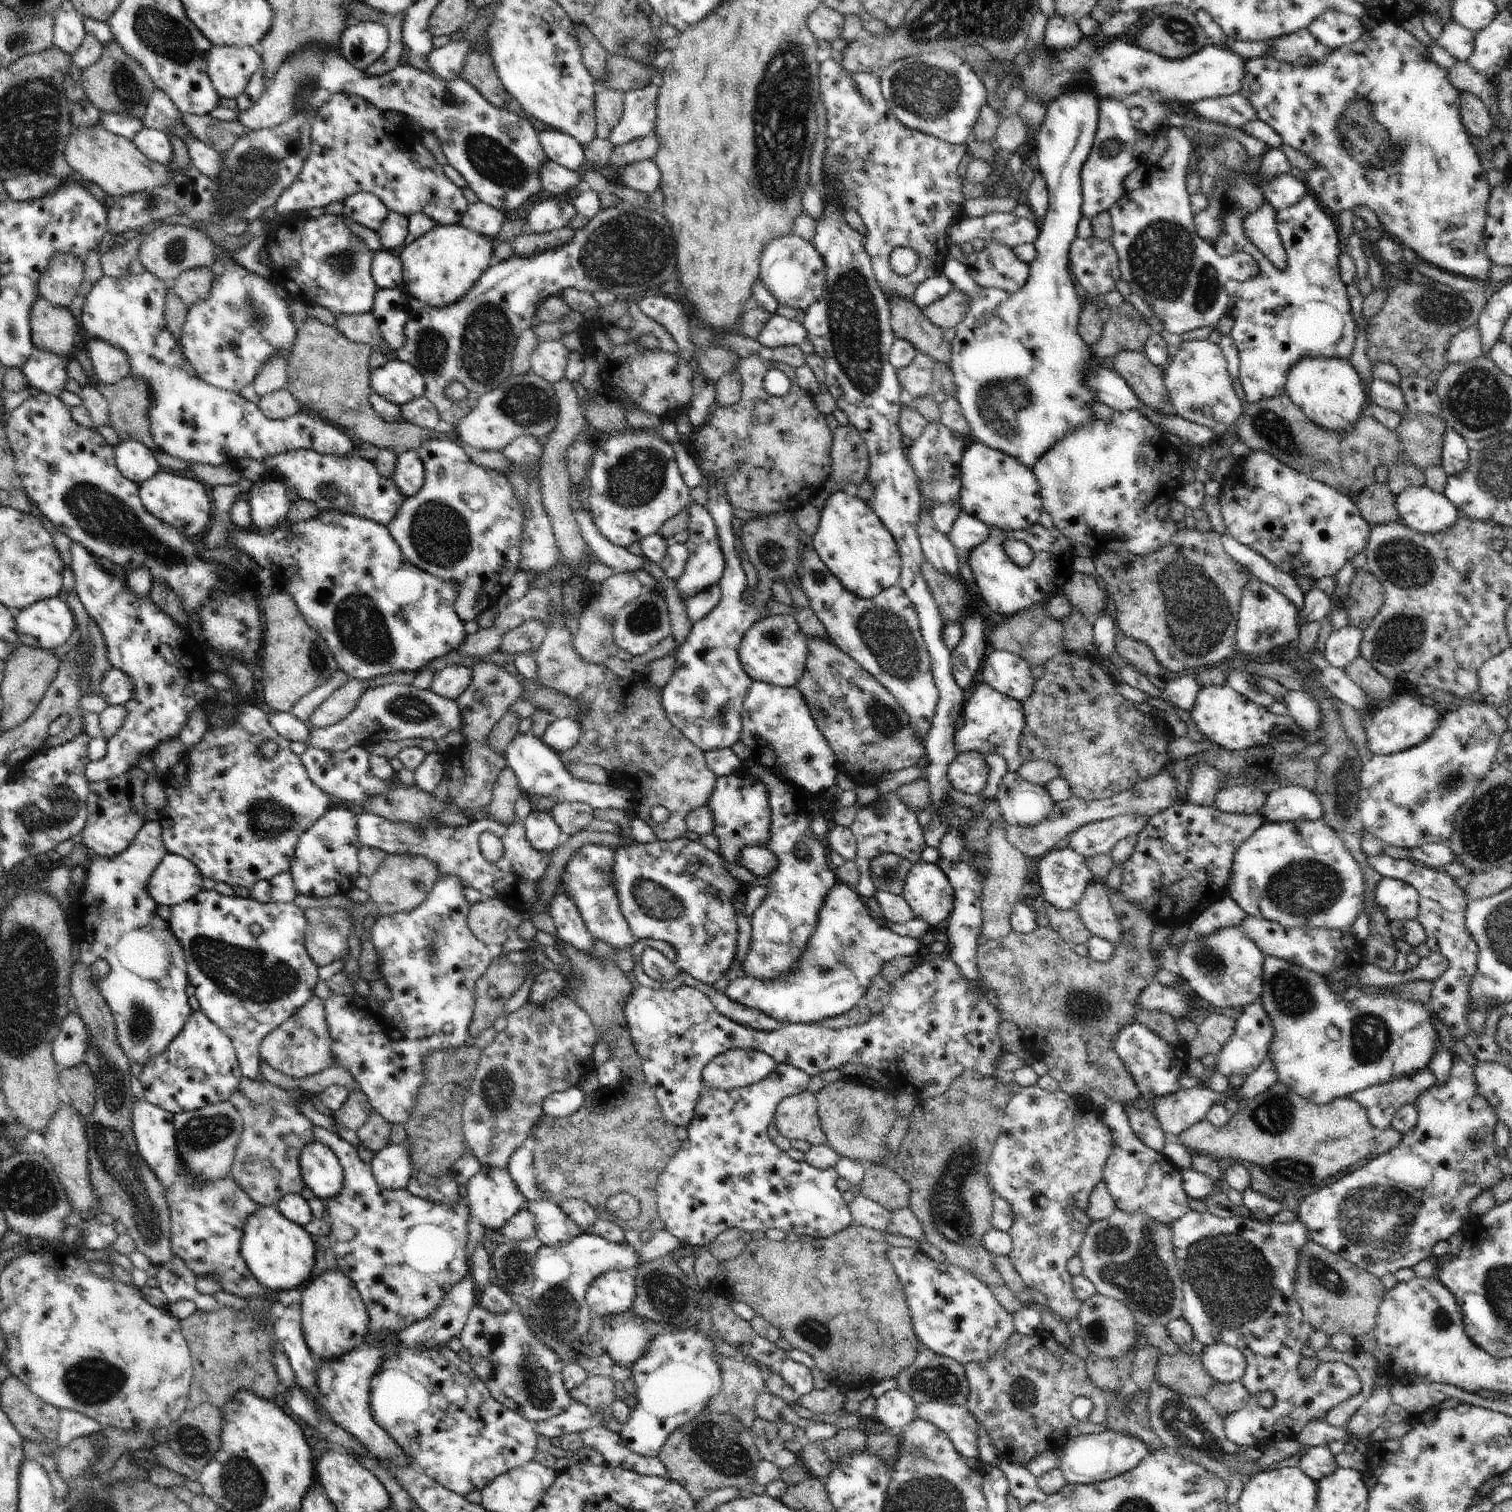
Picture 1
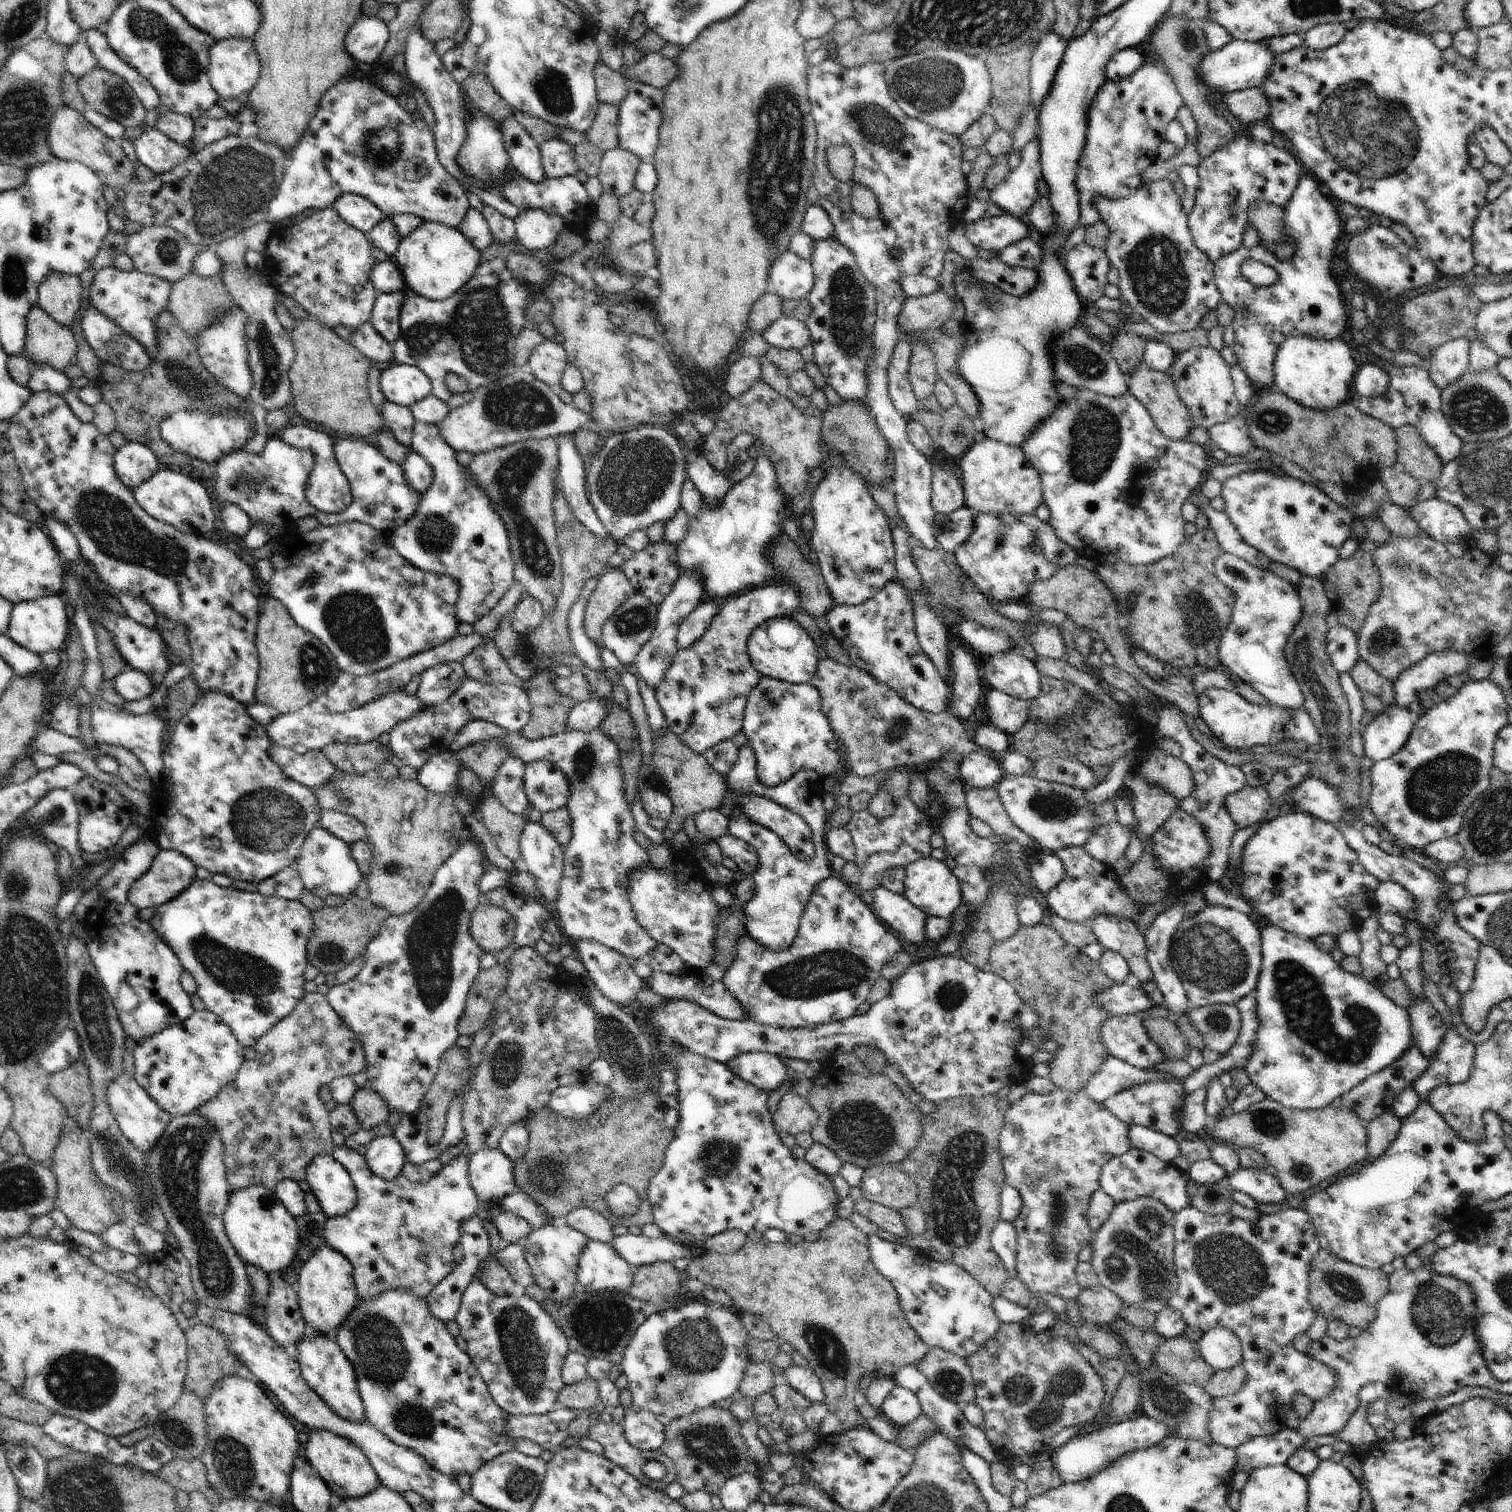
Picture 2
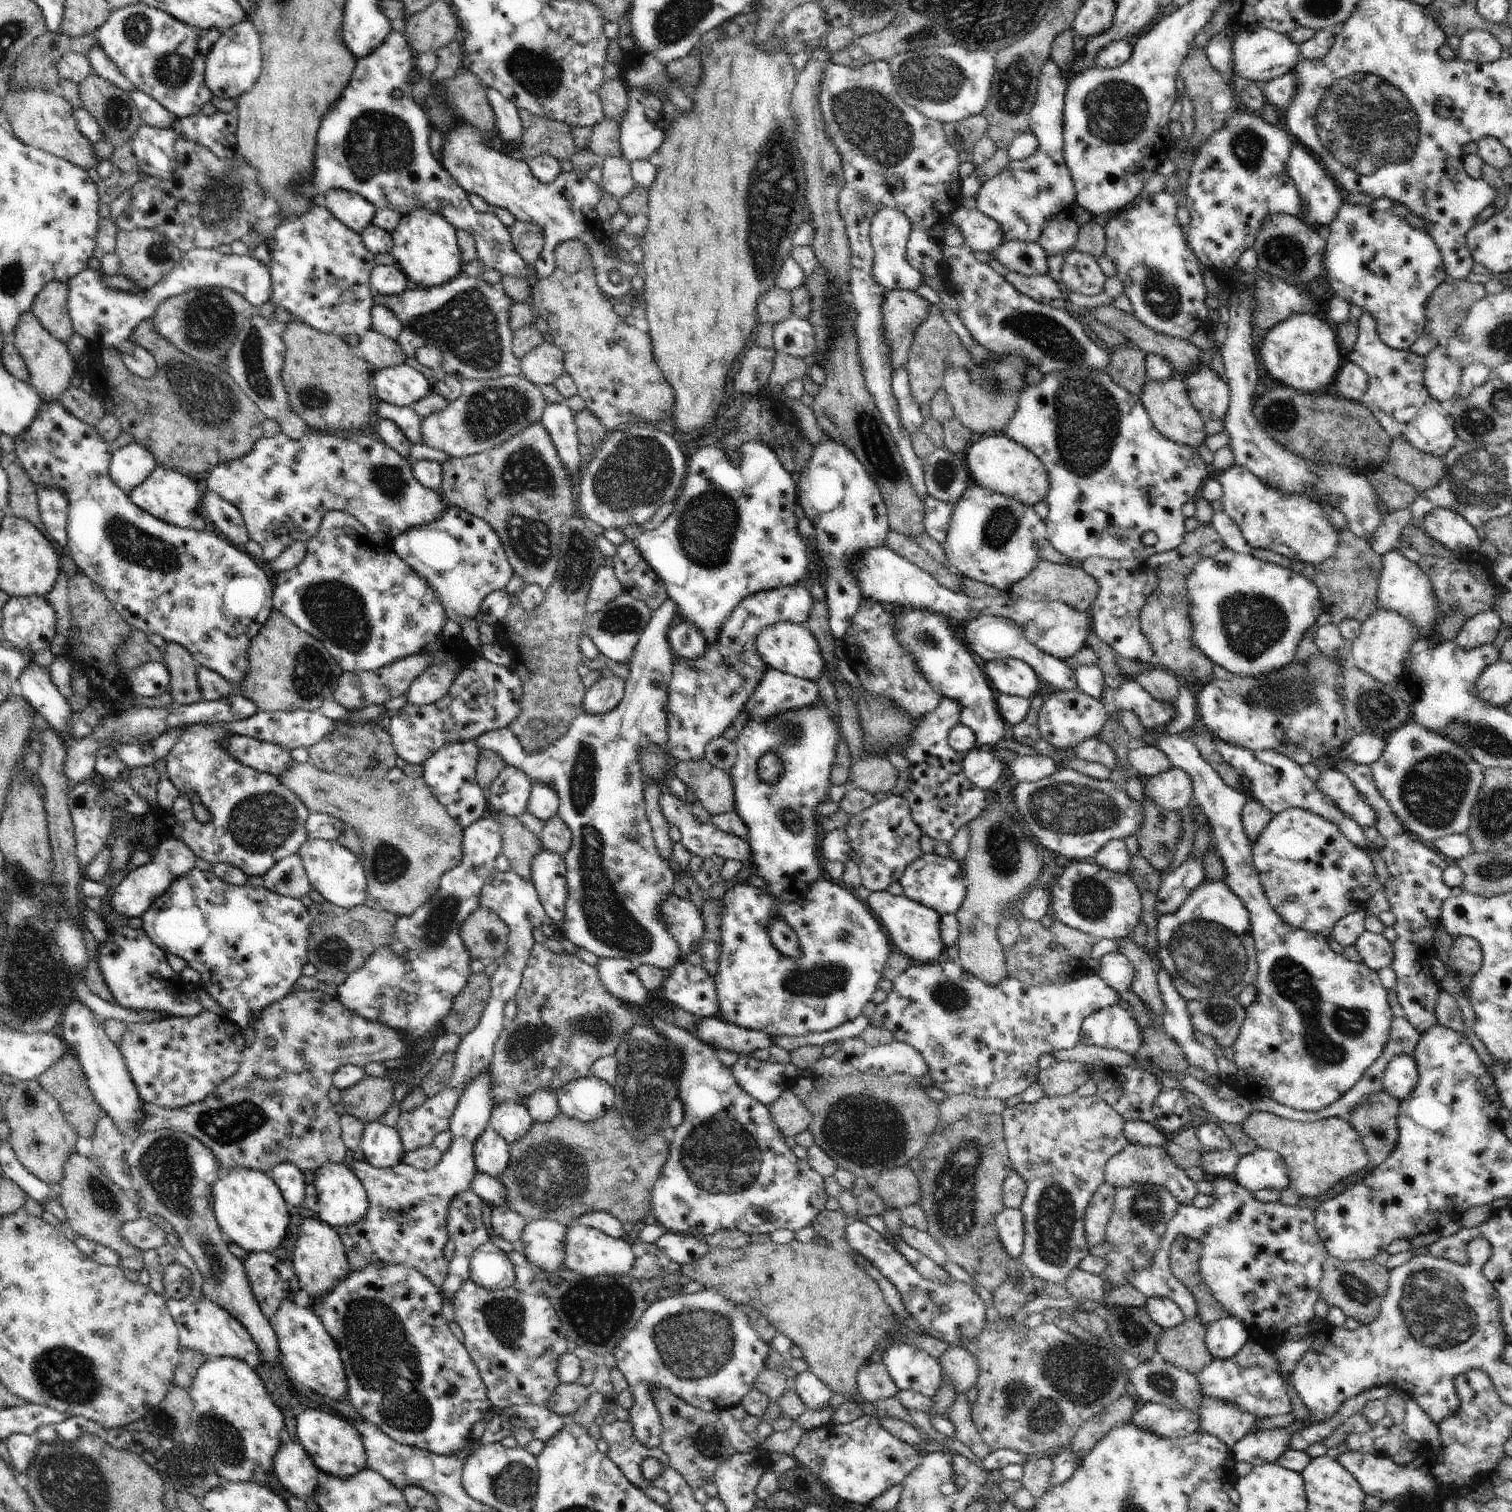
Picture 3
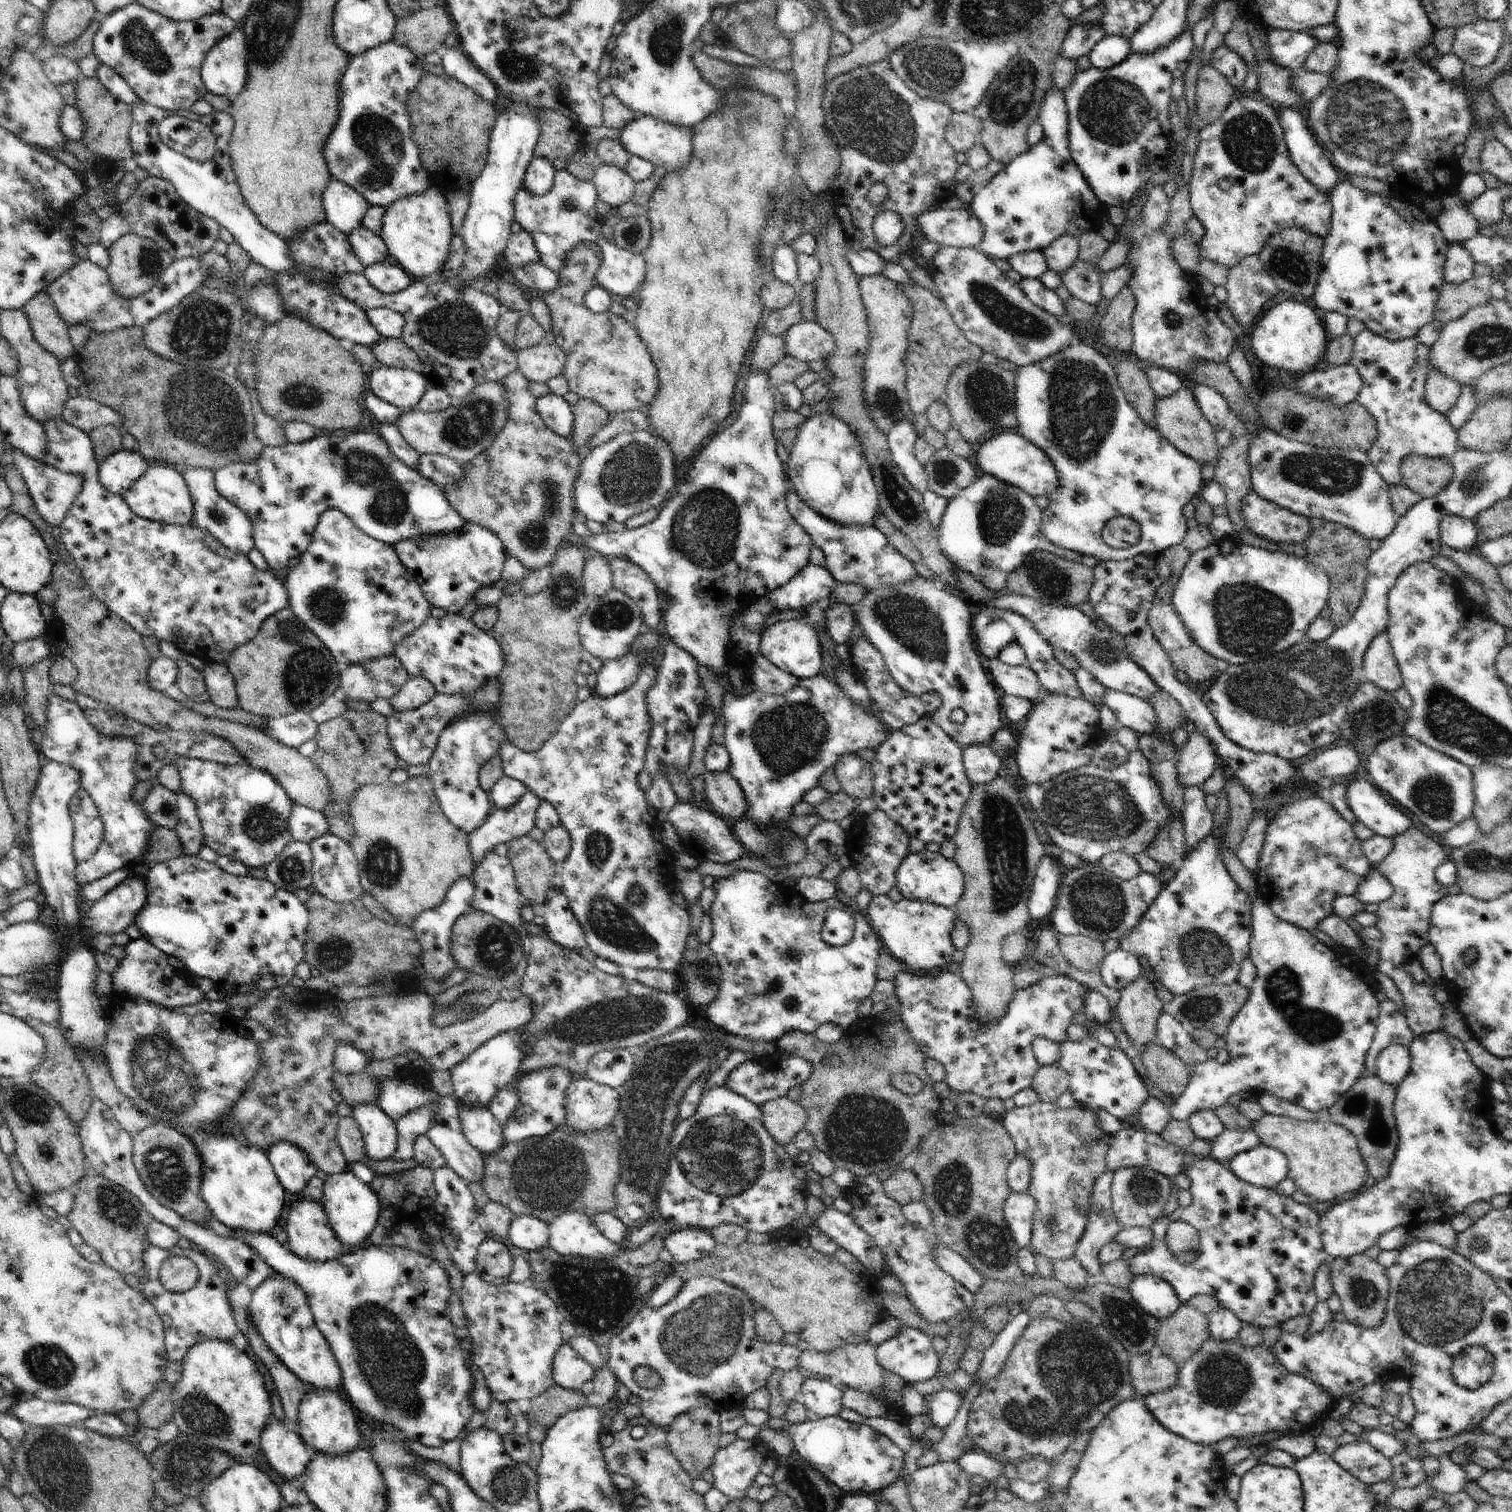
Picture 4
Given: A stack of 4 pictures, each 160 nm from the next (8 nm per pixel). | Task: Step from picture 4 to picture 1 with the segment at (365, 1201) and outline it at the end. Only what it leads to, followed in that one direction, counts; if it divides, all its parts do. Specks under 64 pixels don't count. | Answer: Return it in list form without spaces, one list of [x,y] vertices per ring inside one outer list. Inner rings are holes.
[[[316,1140],[305,1144],[299,1156],[301,1175],[314,1194],[328,1200],[336,1196],[344,1182],[344,1169],[338,1157]]]

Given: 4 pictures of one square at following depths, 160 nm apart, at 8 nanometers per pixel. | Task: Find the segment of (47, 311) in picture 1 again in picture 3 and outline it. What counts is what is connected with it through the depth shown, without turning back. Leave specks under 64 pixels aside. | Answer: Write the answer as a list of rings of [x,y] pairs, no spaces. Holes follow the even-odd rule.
[[[31,310],[22,313],[13,335],[14,345],[20,350],[30,373],[28,383],[35,388],[42,401],[58,401],[59,396],[70,386],[70,380],[78,371],[75,358],[70,354],[68,342],[58,340],[50,334]]]

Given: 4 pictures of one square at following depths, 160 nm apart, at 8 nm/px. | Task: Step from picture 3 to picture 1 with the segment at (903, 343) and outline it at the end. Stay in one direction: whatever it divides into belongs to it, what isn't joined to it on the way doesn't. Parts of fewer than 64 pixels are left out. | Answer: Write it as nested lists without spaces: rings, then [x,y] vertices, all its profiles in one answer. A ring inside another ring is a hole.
[[[952,290],[944,298],[925,308],[923,314],[932,321],[932,324],[944,330],[954,329],[964,320],[970,305],[970,295]]]

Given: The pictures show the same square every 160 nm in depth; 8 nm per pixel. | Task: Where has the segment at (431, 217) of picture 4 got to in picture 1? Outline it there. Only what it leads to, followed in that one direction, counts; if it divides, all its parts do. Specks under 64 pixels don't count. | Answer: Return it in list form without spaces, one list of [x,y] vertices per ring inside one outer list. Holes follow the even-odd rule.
[[[460,223],[438,225],[399,250],[403,264],[402,288],[427,307],[444,308],[458,302],[489,267],[497,243]]]

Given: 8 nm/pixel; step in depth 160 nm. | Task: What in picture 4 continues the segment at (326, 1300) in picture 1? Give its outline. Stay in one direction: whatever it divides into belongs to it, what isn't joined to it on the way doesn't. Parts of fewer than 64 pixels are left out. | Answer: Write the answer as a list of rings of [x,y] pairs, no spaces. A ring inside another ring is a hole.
[[[294,1200],[290,1204],[288,1219],[286,1220],[285,1232],[287,1233],[289,1249],[296,1256],[302,1256],[304,1260],[338,1260],[343,1256],[344,1250],[342,1244],[338,1242],[334,1230],[329,1227],[329,1221],[324,1213],[321,1203],[314,1200]]]

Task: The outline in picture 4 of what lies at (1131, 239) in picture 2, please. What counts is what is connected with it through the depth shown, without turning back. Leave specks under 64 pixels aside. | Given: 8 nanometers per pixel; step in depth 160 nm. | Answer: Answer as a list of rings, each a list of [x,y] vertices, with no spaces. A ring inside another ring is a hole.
[[[1162,185],[1148,187],[1148,194],[1140,218],[1126,218],[1113,241],[1134,240],[1126,262],[1132,268],[1132,278],[1127,286],[1132,288],[1135,297],[1130,352],[1138,362],[1152,362],[1152,365],[1175,372],[1181,378],[1196,368],[1198,360],[1227,364],[1236,339],[1230,328],[1220,320],[1216,310],[1210,309],[1205,300],[1197,298],[1196,292],[1200,292],[1201,287],[1196,277],[1184,272],[1172,256],[1171,240],[1164,232],[1171,199],[1166,196]]]

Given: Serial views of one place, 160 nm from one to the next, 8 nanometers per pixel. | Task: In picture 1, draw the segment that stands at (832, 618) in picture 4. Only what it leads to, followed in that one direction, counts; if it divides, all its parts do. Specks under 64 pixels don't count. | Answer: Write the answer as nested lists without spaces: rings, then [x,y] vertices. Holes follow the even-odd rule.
[[[836,491],[821,510],[818,530],[807,544],[814,548],[828,570],[842,583],[844,588],[863,599],[874,598],[883,590],[899,582],[901,556],[898,545],[890,531],[882,524],[878,515],[863,500],[854,496],[853,491]]]

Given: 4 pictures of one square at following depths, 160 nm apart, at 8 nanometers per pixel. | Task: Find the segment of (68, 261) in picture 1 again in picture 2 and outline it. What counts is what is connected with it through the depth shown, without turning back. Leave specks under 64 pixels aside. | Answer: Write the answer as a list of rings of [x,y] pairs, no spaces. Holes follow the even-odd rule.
[[[50,271],[39,286],[37,305],[57,323],[72,326],[80,307],[79,275]]]

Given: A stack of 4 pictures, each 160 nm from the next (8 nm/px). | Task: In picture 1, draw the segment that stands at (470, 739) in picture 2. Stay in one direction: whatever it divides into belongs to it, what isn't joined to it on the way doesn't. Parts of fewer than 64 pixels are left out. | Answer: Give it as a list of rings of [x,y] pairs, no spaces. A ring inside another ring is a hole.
[[[388,683],[366,689],[356,708],[341,721],[323,729],[311,728],[308,746],[312,744],[319,749],[345,751],[354,745],[367,746],[384,739],[425,739],[432,745],[435,740],[446,736],[452,730],[461,732],[461,724],[460,709],[455,701],[434,691],[416,688],[413,684]],[[586,844],[573,852],[568,860],[561,882],[563,891],[576,903],[581,917],[592,936],[607,942],[616,950],[632,947],[637,938],[630,930],[627,919],[620,910],[614,886],[613,868],[616,849],[602,844]]]

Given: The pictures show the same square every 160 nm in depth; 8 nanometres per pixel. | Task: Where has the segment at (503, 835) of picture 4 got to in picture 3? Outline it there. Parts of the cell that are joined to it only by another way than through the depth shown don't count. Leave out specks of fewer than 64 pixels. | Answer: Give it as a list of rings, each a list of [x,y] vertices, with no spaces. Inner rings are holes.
[[[484,816],[470,824],[463,830],[462,854],[463,857],[456,867],[446,871],[439,882],[434,896],[424,903],[414,914],[397,917],[394,925],[394,942],[382,945],[373,955],[345,981],[337,986],[338,1000],[353,1013],[369,1021],[380,1023],[401,1033],[405,1039],[407,1049],[402,1058],[412,1056],[418,1042],[428,1038],[438,1038],[438,1030],[444,1029],[443,1020],[450,1014],[455,998],[466,986],[470,975],[472,962],[470,951],[466,948],[461,937],[461,924],[479,906],[482,887],[486,879],[495,868],[495,860],[500,852],[499,822],[492,816]]]

